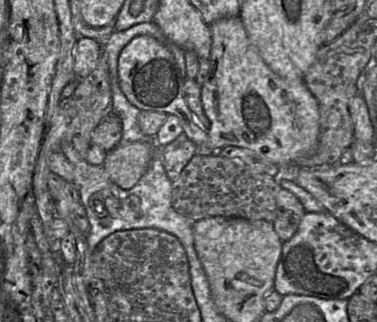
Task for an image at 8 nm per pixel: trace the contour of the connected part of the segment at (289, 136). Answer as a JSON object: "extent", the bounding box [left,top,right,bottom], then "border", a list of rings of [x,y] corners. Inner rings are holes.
{"extent":[197,16,321,166],"border":[[[238,16],[222,18],[211,25],[212,45],[209,79],[202,85],[202,105],[210,121],[207,146],[198,147],[197,154],[212,155],[226,146],[249,149],[262,159],[278,166],[295,164],[316,148],[321,132],[320,107],[304,80],[286,79],[274,73],[251,41]]]}

